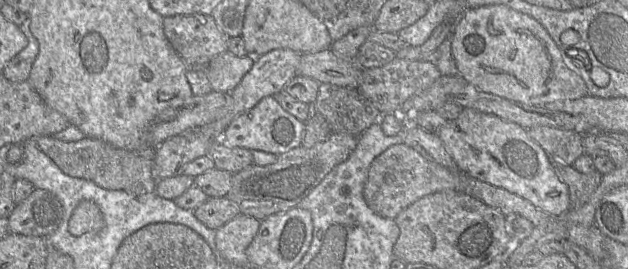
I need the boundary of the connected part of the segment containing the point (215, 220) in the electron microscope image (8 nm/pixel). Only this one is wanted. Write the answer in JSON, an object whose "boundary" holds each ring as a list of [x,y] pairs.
{"boundary":[[[209,197],[193,212],[206,227],[217,230],[239,215],[240,210],[238,205],[227,197]]]}

